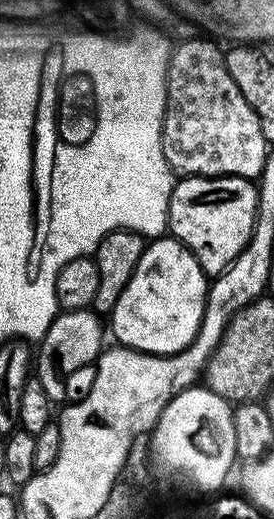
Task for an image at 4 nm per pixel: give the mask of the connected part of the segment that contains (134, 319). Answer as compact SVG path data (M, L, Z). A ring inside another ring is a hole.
M174 237L166 238L159 239L156 243L148 242L144 246L141 261L133 277L129 277L129 285L125 285L121 297L117 297L117 305L109 316L110 334L112 331L122 346L130 347L132 351L145 351L149 355L176 355L178 351L188 347L199 332L203 309L207 305L208 276L199 268L199 262L189 248Z

